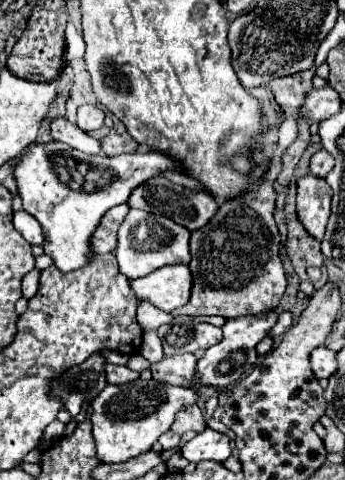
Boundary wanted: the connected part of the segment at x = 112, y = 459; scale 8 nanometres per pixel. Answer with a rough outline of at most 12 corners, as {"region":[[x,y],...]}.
{"region":[[132,381],[92,399],[102,463],[152,449],[194,389]]}

